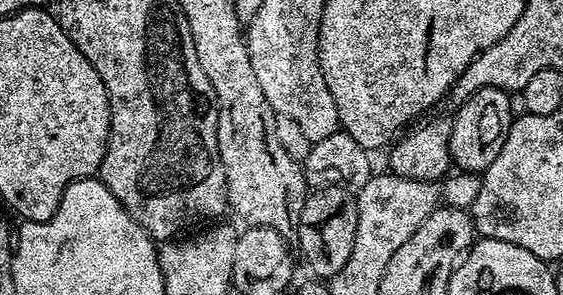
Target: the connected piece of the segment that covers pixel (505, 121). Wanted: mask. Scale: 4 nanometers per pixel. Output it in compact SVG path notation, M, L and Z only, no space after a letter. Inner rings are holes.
M483 88L474 93L462 107L455 109L451 117L448 155L451 163L459 171L483 174L490 166L490 162L498 158L498 150L502 150L504 136L514 119L512 100L513 97L503 92L501 88Z

